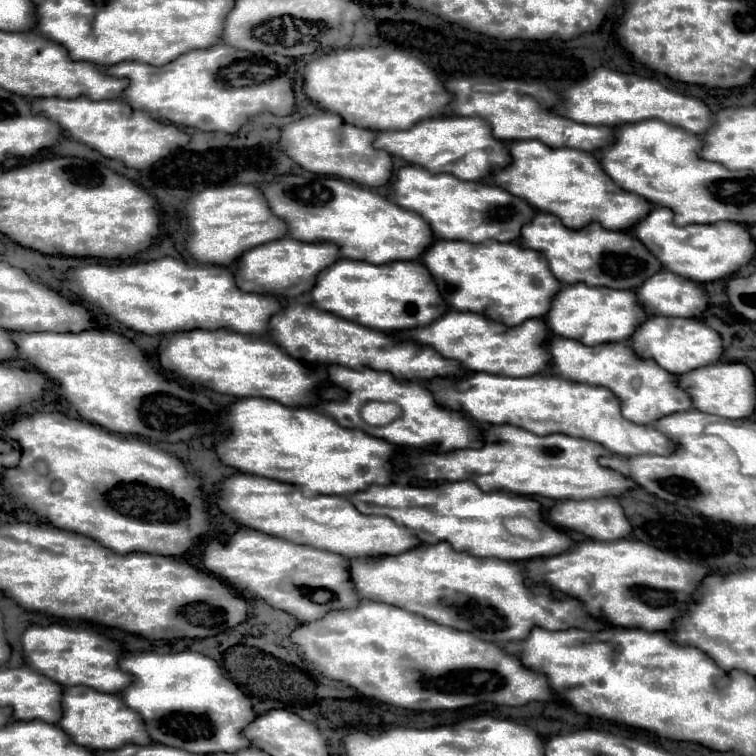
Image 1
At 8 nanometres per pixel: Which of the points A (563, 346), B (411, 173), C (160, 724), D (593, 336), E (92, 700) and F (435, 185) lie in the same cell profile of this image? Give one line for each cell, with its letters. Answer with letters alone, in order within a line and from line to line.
A
B F
C
D
E

